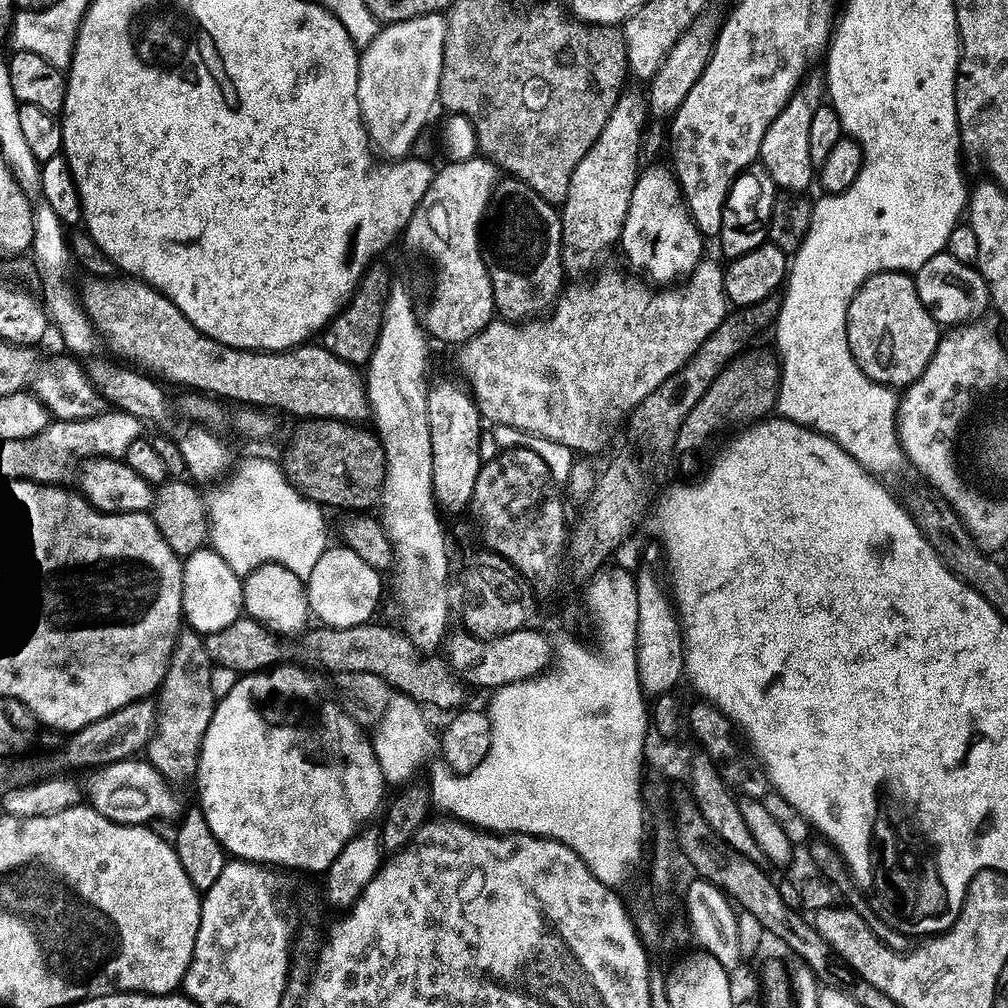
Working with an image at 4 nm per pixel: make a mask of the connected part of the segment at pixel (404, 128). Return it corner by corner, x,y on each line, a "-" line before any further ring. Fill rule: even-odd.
443,15
419,16
410,22
398,22
381,27
380,33
370,42
368,48
360,52
360,77
358,78
360,113
373,149
389,161
403,161
404,155
411,148
413,151
417,147
422,133
427,129
424,127
427,126
432,111
438,108
447,29
448,22

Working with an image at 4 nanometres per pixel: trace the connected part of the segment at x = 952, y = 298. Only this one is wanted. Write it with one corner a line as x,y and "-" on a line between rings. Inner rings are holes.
945,250
940,255
930,258
926,266
922,266
919,272
915,273
914,279
918,298
922,298
922,306
926,306
928,313
936,319
941,326
959,326
975,321
979,312
989,311
992,295
988,289
988,283
984,281
984,275
975,267
963,264
956,256
951,256
951,251

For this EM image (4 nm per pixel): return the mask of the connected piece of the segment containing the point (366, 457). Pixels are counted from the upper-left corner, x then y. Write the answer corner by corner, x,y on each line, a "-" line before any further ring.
305,420
303,422
297,423
296,433
292,436
292,441
288,444
288,449
284,452
284,460
282,459
282,467
284,470
284,477
289,480
289,482
296,487
296,491
300,493
301,496
306,500
311,500
313,504
318,504
323,506
325,509
328,508
345,508
345,513
348,514
364,514
372,508
381,503
384,494
384,474
385,474
385,461
384,452
381,449
381,443
379,439
371,431
362,432
360,427
353,426
348,422
341,422
339,420

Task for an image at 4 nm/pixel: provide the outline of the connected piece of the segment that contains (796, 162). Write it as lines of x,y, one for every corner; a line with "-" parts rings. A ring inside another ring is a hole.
809,77
791,97
782,114
771,124
763,140
760,162
777,189
790,194
806,192
816,178
816,165
810,158
810,129
814,114
823,107
826,88
820,77

